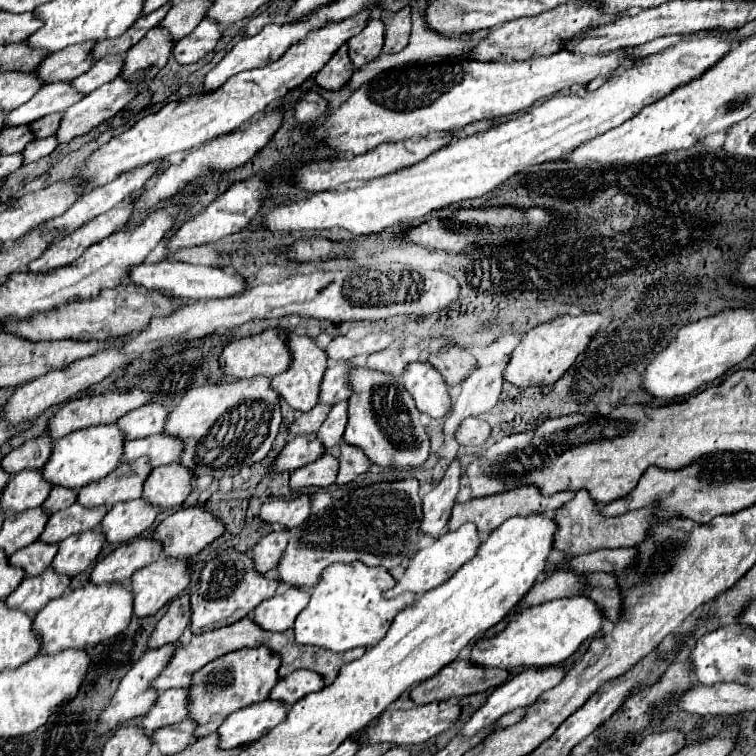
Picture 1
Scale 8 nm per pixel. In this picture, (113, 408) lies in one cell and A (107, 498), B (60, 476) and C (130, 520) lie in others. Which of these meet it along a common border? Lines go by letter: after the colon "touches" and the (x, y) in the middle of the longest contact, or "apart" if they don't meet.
A: apart
B: touches (84, 428)
C: apart

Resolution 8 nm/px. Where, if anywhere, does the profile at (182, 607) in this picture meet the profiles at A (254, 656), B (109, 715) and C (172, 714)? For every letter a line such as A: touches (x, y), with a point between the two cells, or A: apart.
A: apart
B: touches (162, 645)
C: apart

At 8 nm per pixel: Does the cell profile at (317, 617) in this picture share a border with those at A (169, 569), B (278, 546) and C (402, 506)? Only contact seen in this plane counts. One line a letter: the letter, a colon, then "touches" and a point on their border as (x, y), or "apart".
A: apart
B: apart
C: touches (348, 562)

